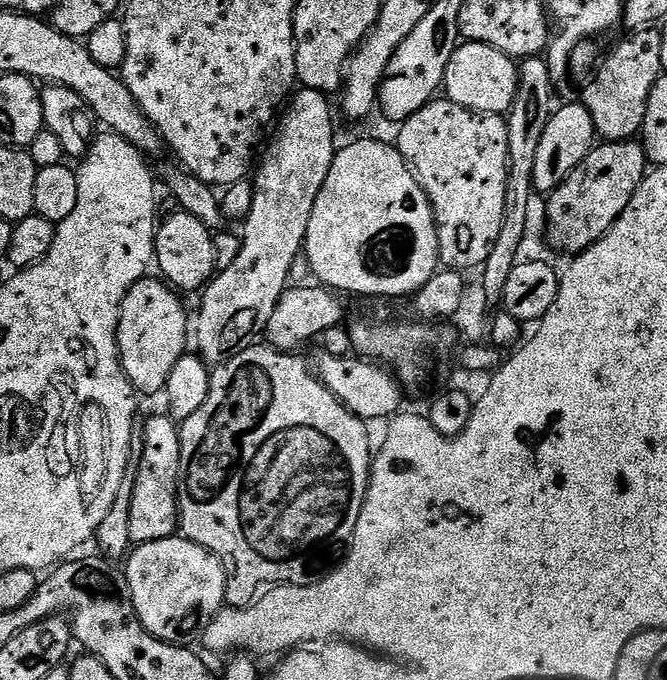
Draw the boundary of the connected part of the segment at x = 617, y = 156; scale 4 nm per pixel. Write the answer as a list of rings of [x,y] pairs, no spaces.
[[[635,139],[597,143],[589,156],[547,197],[549,242],[564,252],[579,254],[585,252],[594,242],[601,240],[610,230],[610,226],[614,226],[614,222],[626,210],[626,206],[630,206],[630,198],[634,198],[648,167],[644,145]]]

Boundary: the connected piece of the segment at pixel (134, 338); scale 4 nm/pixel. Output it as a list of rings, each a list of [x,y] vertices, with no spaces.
[[[145,278],[126,294],[120,307],[118,318],[118,350],[120,351],[120,365],[126,378],[136,389],[137,393],[152,396],[155,392],[163,393],[167,386],[167,379],[174,369],[175,363],[185,355],[187,344],[190,344],[190,316],[184,313],[184,304],[177,293],[163,279]]]

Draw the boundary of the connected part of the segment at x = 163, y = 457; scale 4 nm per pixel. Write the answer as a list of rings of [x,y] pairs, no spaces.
[[[167,414],[143,421],[144,449],[141,468],[134,483],[130,502],[130,538],[133,545],[161,540],[173,535],[178,528],[176,486],[180,479],[180,429]]]

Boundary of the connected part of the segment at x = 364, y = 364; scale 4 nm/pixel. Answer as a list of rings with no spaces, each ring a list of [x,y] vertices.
[[[321,351],[314,360],[314,371],[328,389],[350,410],[356,417],[365,422],[372,420],[387,421],[401,411],[400,392],[401,385],[395,375],[385,365],[373,362],[367,358],[343,358],[331,356]]]

